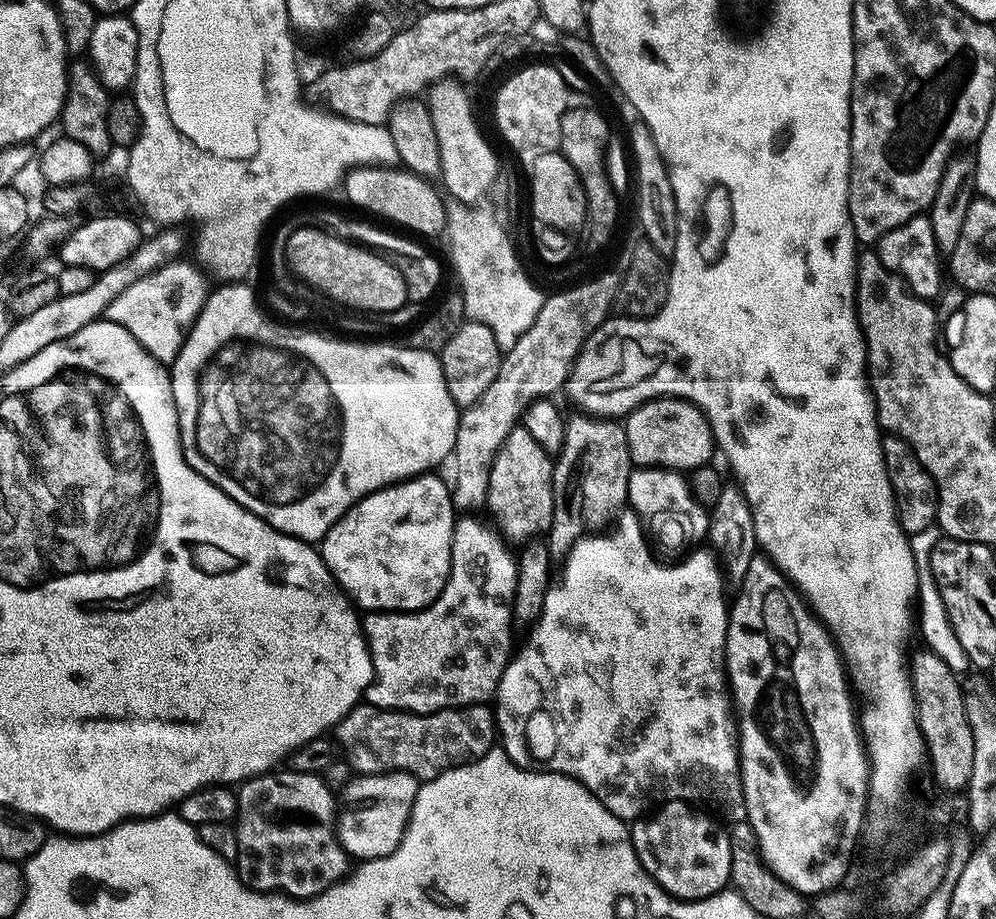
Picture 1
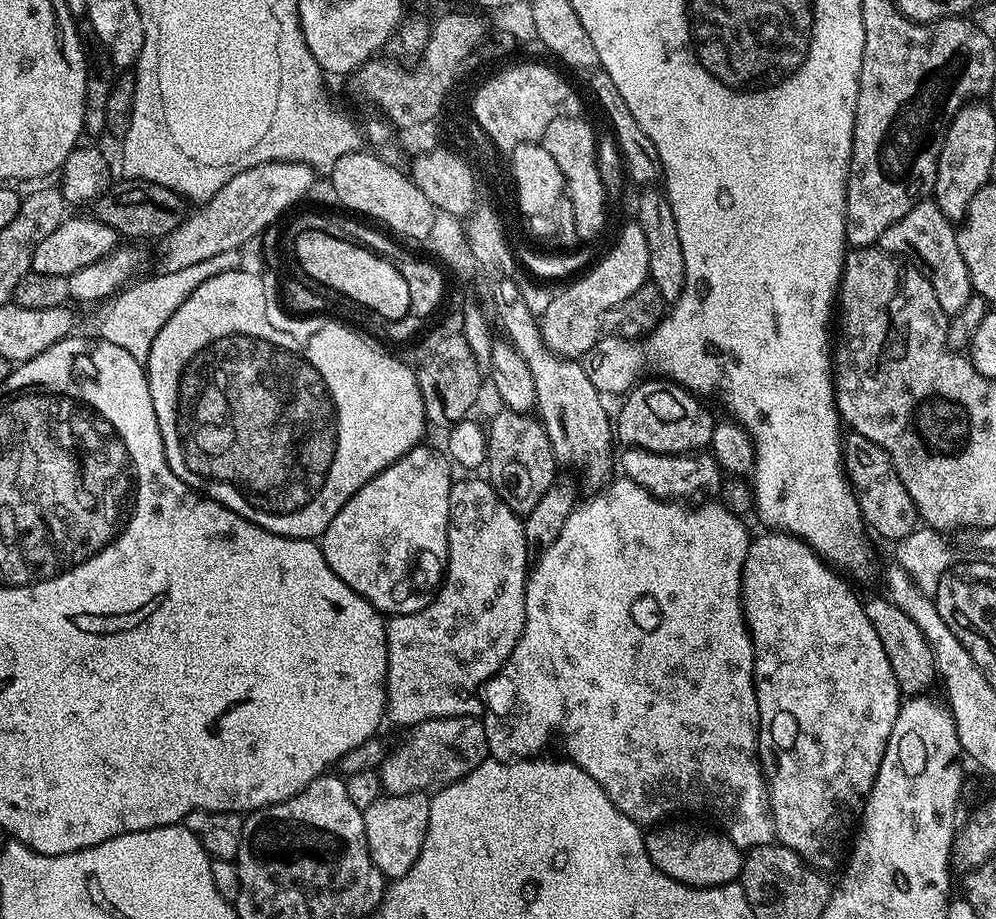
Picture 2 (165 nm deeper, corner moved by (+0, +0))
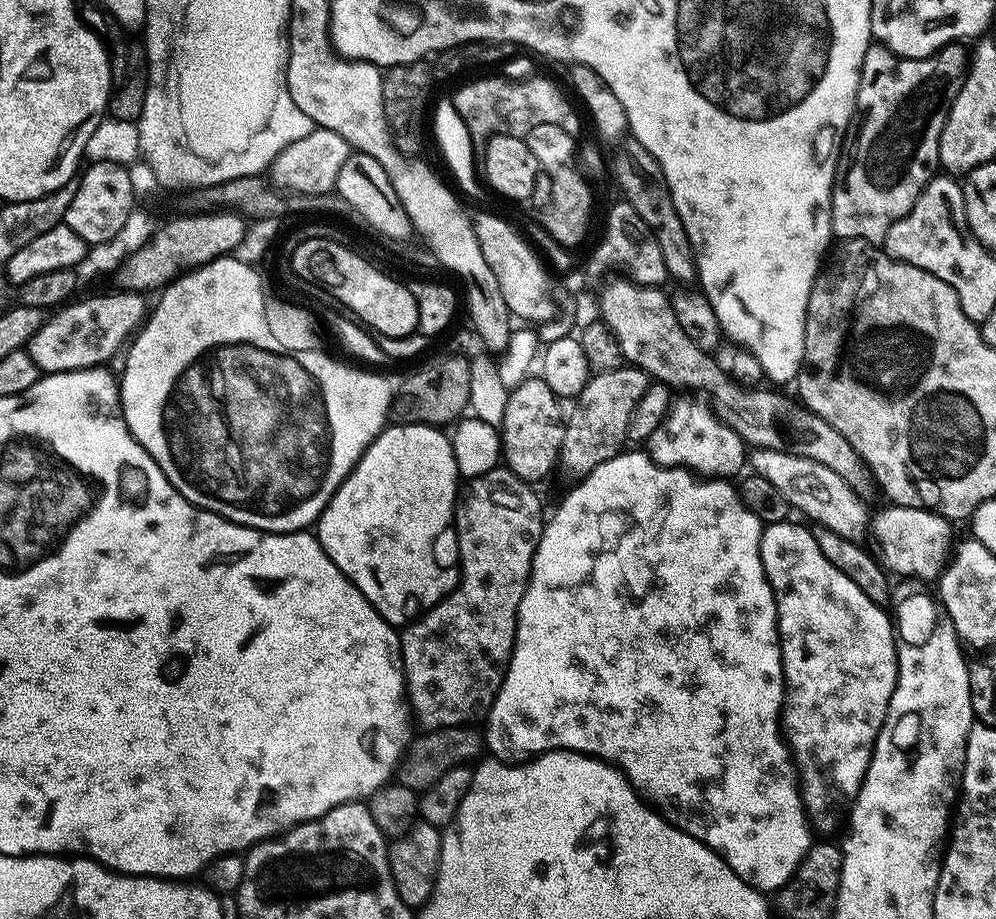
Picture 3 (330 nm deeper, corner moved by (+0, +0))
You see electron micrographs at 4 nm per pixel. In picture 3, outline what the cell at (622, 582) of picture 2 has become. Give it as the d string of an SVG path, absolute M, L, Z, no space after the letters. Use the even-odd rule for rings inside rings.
M625 450L625 451L623 451L623 452L621 452L621 453L620 453L620 455L618 455L618 456L615 456L615 457L614 457L614 458L610 458L610 459L609 459L609 460L607 460L607 461L606 461L606 462L602 462L602 466L598 466L598 467L597 467L597 468L596 468L596 469L595 469L595 470L593 470L593 472L591 472L591 473L590 473L590 474L589 474L589 476L585 476L585 477L583 477L583 479L581 479L581 480L580 480L580 481L579 481L579 483L577 483L577 484L580 484L580 485L578 485L578 486L577 486L577 488L572 488L572 489L570 489L570 490L569 490L569 492L568 492L568 497L566 497L566 498L565 498L565 500L564 500L564 501L562 501L562 502L561 502L561 504L560 504L560 505L558 505L558 506L557 506L557 508L556 508L556 513L554 513L554 514L553 514L553 516L552 516L552 513L551 513L551 515L549 515L549 516L548 516L548 517L547 517L547 520L546 520L546 523L545 523L545 525L544 525L544 533L542 533L542 535L540 535L540 541L539 541L539 542L538 542L538 546L537 546L537 547L536 547L536 553L535 553L535 554L534 554L534 558L533 558L533 559L532 559L532 577L531 577L531 578L530 578L530 579L528 579L528 585L527 585L527 586L526 586L526 590L525 590L525 591L524 591L524 593L523 593L523 594L522 594L522 602L521 602L521 603L520 603L520 605L519 605L519 606L518 606L518 618L517 618L517 619L516 619L516 641L515 641L515 642L514 642L514 646L513 646L513 647L512 647L512 657L511 657L511 658L510 658L510 662L509 662L509 663L508 663L508 669L507 669L507 670L506 670L506 674L505 674L505 675L504 675L504 681L503 681L503 682L502 682L502 686L501 686L501 687L500 687L500 689L499 689L499 690L498 690L498 694L497 694L497 695L496 695L496 697L495 697L495 698L494 698L494 702L493 702L493 703L492 703L492 706L491 706L491 708L489 708L489 709L488 709L488 714L487 714L487 717L486 717L486 723L488 723L488 725L486 725L486 726L485 726L485 728L482 728L482 740L483 740L483 743L484 743L484 744L485 744L485 745L486 745L486 748L487 748L487 751L488 751L488 748L489 748L489 750L490 750L490 751L492 751L492 752L489 752L489 753L491 753L491 755L492 755L492 756L493 756L493 757L495 757L495 759L497 759L497 760L502 760L502 761L505 761L505 762L512 762L512 761L515 761L515 760L516 760L516 759L517 759L517 758L520 758L520 757L516 757L516 758L515 758L515 756L520 756L520 755L522 755L522 754L523 754L523 752L528 752L528 753L527 753L527 754L539 754L539 753L542 753L542 752L551 752L551 751L553 751L553 750L567 750L567 751L570 751L570 752L584 752L584 753L585 753L585 754L587 754L587 755L588 755L588 756L594 756L594 757L596 757L596 759L598 759L598 760L604 760L604 761L606 761L606 763L608 763L608 764L612 764L612 765L613 765L613 766L614 766L614 767L616 767L616 768L619 768L619 769L620 769L620 771L621 771L621 772L623 772L623 774L624 774L624 776L625 776L625 777L626 777L626 778L627 778L627 779L628 779L628 783L629 783L629 784L631 784L631 786L632 786L632 788L633 788L633 789L634 789L634 790L635 790L635 792L636 792L636 793L638 793L638 794L639 794L639 795L640 795L640 799L641 799L641 800L643 800L643 801L645 801L645 802L647 802L647 803L648 803L648 804L649 804L649 805L651 805L651 807L653 807L653 808L655 808L655 809L656 809L656 811L657 811L657 812L659 812L659 813L660 813L660 815L661 815L661 816L663 816L663 817L664 817L664 819L665 819L665 820L668 820L668 821L670 821L670 823L672 823L672 825L674 825L674 827L676 827L676 828L677 828L677 829L678 829L678 830L682 830L682 831L683 831L683 832L685 832L685 833L686 833L686 834L690 834L690 835L691 835L691 836L692 836L692 837L694 837L694 838L695 838L695 839L696 839L696 840L701 840L701 842L703 842L703 844L707 844L707 845L708 845L708 847L709 847L709 848L713 848L713 849L714 849L714 850L715 850L715 851L716 851L716 853L717 853L717 854L718 854L718 855L720 855L720 856L721 856L721 858L722 858L722 859L724 859L724 861L725 861L725 862L727 862L727 864L728 864L728 865L729 865L729 866L730 866L730 870L734 870L734 874L738 874L738 878L742 878L742 882L746 882L746 883L747 883L747 884L749 884L749 886L750 886L750 887L751 887L751 888L757 888L757 889L758 889L758 891L759 891L759 892L763 892L763 893L765 893L765 894L772 894L772 893L775 893L775 892L776 892L776 891L777 891L777 890L779 890L779 889L781 889L781 888L783 888L783 887L784 887L784 884L785 884L785 882L786 882L786 881L788 881L788 880L790 880L790 879L791 879L791 878L792 878L792 875L793 875L793 874L795 874L795 872L796 872L796 871L797 871L797 870L798 870L798 866L799 866L799 865L800 865L800 864L801 864L801 862L802 862L802 861L804 861L804 856L805 856L805 855L806 855L806 853L807 853L807 852L808 852L808 850L809 850L809 848L811 848L811 847L812 847L812 845L813 845L813 843L814 843L814 832L813 832L813 829L812 829L812 828L811 828L811 827L810 827L810 825L809 825L809 823L808 823L808 818L807 818L807 816L805 816L805 814L804 814L804 800L803 800L803 798L802 798L802 797L800 797L800 785L799 785L799 783L798 783L798 777L797 777L797 774L796 774L796 766L795 766L795 764L793 764L793 763L792 763L792 754L791 754L791 752L789 752L789 751L788 751L788 746L787 746L787 743L786 743L786 741L785 741L785 739L784 739L784 737L783 737L783 735L782 735L782 713L783 713L783 711L784 711L784 667L783 667L783 666L782 666L782 658L781 658L781 657L780 657L780 634L779 634L779 632L777 632L777 630L776 630L776 594L775 594L775 592L773 592L773 591L772 591L772 587L771 587L771 586L770 586L770 582L769 582L769 581L768 581L768 575L767 575L767 574L765 574L765 572L764 572L764 567L763 567L763 566L762 566L762 558L761 558L761 557L760 557L760 533L761 533L761 531L762 531L762 523L761 523L761 520L760 520L760 519L759 519L759 518L758 518L758 517L756 517L756 516L755 516L755 515L754 515L754 513L752 513L752 512L751 512L751 510L750 510L750 509L748 509L748 508L747 508L747 506L746 506L746 505L744 505L744 504L743 504L743 502L742 502L742 501L741 501L741 500L740 500L740 493L739 493L739 491L737 491L737 489L736 489L736 488L735 488L735 487L733 487L733 485L732 485L732 488L731 488L731 486L730 486L730 485L728 485L728 484L731 484L731 483L729 483L729 481L728 481L728 480L727 480L727 479L724 479L724 478L697 478L697 477L696 477L696 476L695 476L695 475L693 475L693 473L691 473L691 472L689 472L689 471L688 471L688 469L686 469L686 468L664 468L664 467L662 467L662 465L661 465L661 464L656 464L656 463L654 463L654 462L653 462L653 460L652 460L652 459L651 459L651 458L650 458L650 457L648 457L648 453L647 453L647 451L644 451L644 450L640 450L640 452L631 452L631 450Z

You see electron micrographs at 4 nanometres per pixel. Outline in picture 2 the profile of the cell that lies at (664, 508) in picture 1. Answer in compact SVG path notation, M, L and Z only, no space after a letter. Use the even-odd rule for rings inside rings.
M625 447L624 453L619 453L618 468L622 471L623 479L633 480L638 486L645 488L651 496L659 500L673 502L692 502L695 496L708 498L711 492L721 491L722 469L717 460L712 457L711 451L685 452L678 456L651 452L641 448Z

